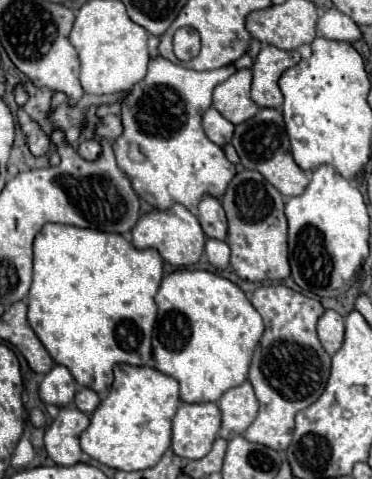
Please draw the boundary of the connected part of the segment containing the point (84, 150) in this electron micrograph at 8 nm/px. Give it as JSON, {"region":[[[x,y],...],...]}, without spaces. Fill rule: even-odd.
{"region":[[[89,139],[89,141],[83,141],[77,151],[79,151],[79,155],[83,159],[93,161],[93,159],[97,159],[101,155],[101,143],[97,139]]]}

